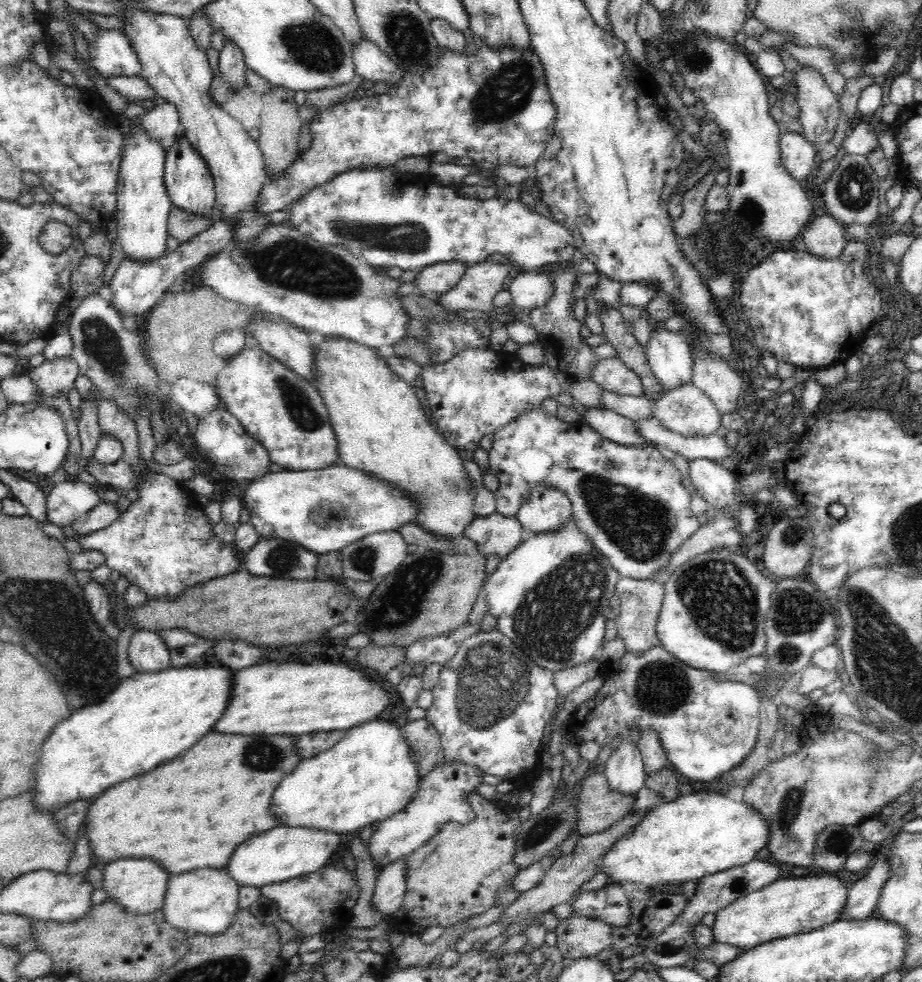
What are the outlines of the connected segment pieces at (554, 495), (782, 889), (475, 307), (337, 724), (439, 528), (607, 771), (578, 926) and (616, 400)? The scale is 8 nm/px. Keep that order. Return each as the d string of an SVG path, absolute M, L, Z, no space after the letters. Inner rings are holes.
M536 488L525 497L517 512L528 535L560 532L572 520L571 501L553 488Z
M836 876L787 877L741 896L718 910L709 928L713 943L730 944L743 950L752 949L775 939L811 932L834 923L842 912L844 902L846 884Z
M494 259L488 263L476 264L476 266L467 267L464 274L454 288L451 288L445 295L442 295L437 301L452 313L460 311L480 311L488 314L494 314L492 299L499 290L503 290L503 284L508 276L508 264L504 260Z
M270 662L270 664L257 664L248 666L244 670L232 670L232 692L230 692L230 698L228 698L228 707L224 708L223 716L214 723L212 732L219 732L224 734L237 734L237 736L293 736L298 737L300 735L308 735L312 732L319 731L349 731L352 727L358 726L360 722L366 722L367 720L375 719L390 702L392 702L392 696L390 692L384 690L384 686L380 686L378 682L372 682L372 678L366 674L366 672L360 672L358 668L350 668L348 664L332 664L332 662L312 662L312 664L294 664L294 662L284 662L282 668L280 668L280 662Z
M328 337L318 346L315 352L315 378L316 388L325 402L335 432L340 464L374 475L393 488L400 489L417 506L417 516L412 524L421 530L443 540L466 538L466 528L473 520L480 518L475 511L469 474L458 450L432 427L432 422L414 394L413 386L400 379L378 356L376 349L344 337Z
M622 742L620 748L611 754L603 771L610 788L634 795L645 786L644 765L640 751L632 742Z
M570 915L559 921L555 930L558 951L566 962L594 958L611 946L610 922Z
M604 391L601 401L604 408L614 411L616 414L635 423L654 417L653 403L648 401L645 396L622 396Z

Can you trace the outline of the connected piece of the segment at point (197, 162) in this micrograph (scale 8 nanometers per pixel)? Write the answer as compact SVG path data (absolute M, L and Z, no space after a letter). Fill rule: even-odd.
M187 137L179 143L173 143L167 148L167 157L164 162L164 187L172 205L198 217L210 214L215 207L214 180L207 164L196 151Z

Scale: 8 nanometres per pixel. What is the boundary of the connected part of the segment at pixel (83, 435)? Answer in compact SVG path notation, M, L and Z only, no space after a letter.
M86 399L81 404L81 417L77 422L79 436L81 440L81 458L85 462L94 460L96 454L95 446L102 436L102 430L98 427L98 417L96 417L96 403Z

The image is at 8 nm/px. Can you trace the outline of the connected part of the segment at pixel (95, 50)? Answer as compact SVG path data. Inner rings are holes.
M102 29L96 44L90 50L94 68L106 77L142 77L136 51L124 32Z

